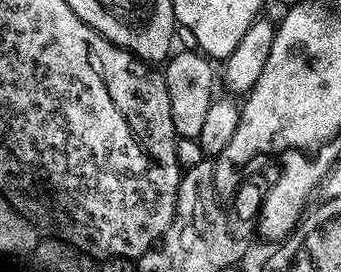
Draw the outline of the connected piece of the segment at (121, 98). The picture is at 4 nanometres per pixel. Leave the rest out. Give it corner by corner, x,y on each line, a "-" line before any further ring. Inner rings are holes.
96,31
96,41
90,41
88,45
98,53
102,65
106,67
108,85
110,85
112,97
118,103
118,107
116,107
118,113
122,115
122,119
124,119
124,115
130,119
134,131
140,135
144,145
154,153
154,165
148,165
148,167
150,169
162,169
160,173
162,173
164,185
166,183
178,183
180,168
174,152
176,136
172,125
172,105
168,101
165,78
159,72
157,75
154,72
157,70
151,69
143,60
135,59
130,52
122,50
114,43
109,43
99,31
-
96,41
104,41
102,49
96,49
100,45

